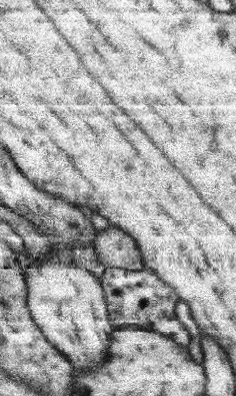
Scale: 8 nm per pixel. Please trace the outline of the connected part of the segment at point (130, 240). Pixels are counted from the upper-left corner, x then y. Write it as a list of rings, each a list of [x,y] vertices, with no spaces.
[[[108,226],[96,236],[94,247],[99,262],[109,267],[125,270],[143,270],[144,258],[135,238],[119,227]]]

